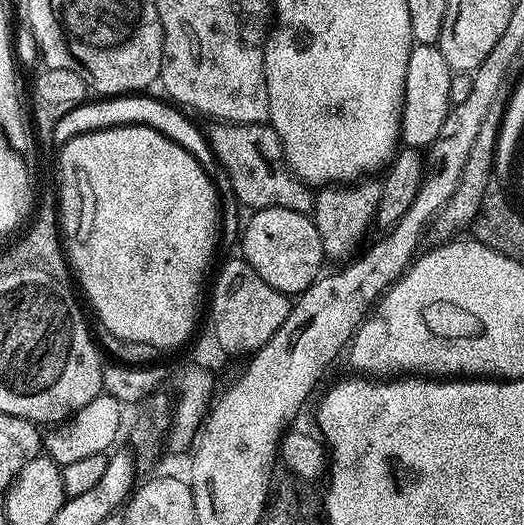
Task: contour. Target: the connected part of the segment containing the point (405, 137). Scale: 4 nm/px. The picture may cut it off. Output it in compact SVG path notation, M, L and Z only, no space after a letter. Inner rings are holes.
M420 43L412 46L405 65L403 112L399 117L399 138L403 147L426 149L430 147L445 122L453 104L449 97L449 85L453 72L438 46Z

